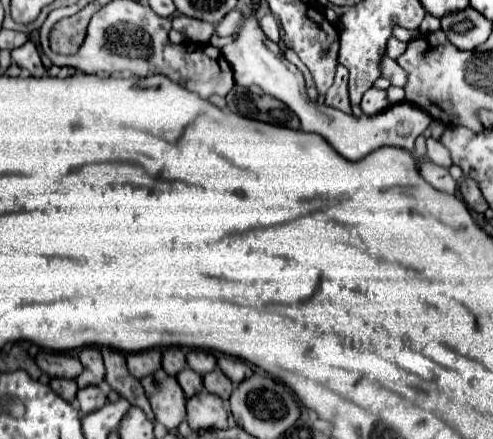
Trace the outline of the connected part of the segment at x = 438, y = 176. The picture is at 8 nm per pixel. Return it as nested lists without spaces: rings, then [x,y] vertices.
[[[422,164],[420,168],[420,176],[430,182],[436,190],[440,192],[446,192],[446,194],[456,194],[456,180],[450,178],[448,174],[448,168],[438,168],[438,166],[428,166],[428,164]]]

